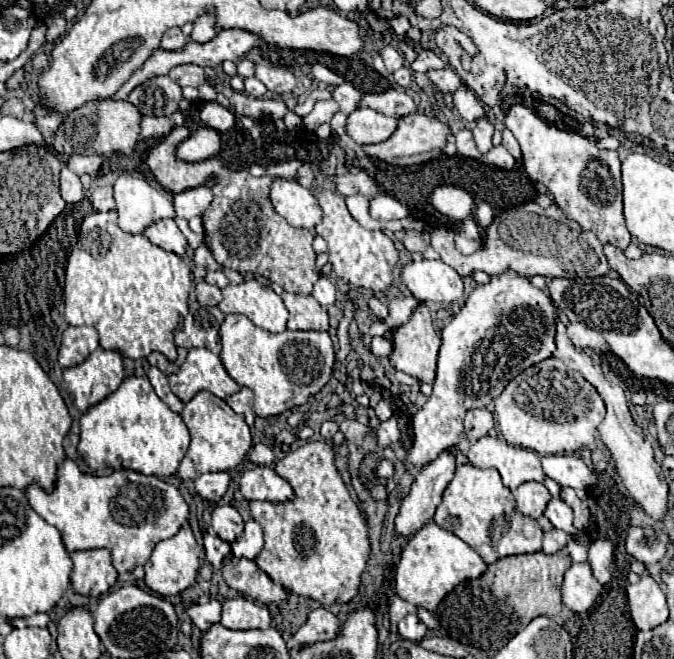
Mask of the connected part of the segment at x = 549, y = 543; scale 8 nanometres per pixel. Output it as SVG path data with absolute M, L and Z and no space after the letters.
M552 529L552 531L544 533L544 549L542 551L544 553L556 553L556 551L560 551L560 549L566 547L568 539L570 539L568 533L564 533L560 529Z

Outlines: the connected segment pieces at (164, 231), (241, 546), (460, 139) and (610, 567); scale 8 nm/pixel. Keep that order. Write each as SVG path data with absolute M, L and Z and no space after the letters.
M162 219L154 225L150 225L146 231L144 231L144 237L150 239L154 245L162 247L164 251L172 251L176 253L178 257L184 257L186 253L186 237L182 235L182 231L178 229L178 225L174 223L174 219Z
M248 521L244 527L244 533L232 543L234 557L244 559L256 559L256 555L262 551L264 539L262 539L262 527L256 521Z
M460 129L456 133L456 147L458 147L458 153L464 155L464 157L472 157L472 159L480 159L482 157L478 153L478 147L474 145L474 137L472 137L470 129Z
M610 539L594 541L588 551L588 563L600 584L608 583L614 571L614 543Z

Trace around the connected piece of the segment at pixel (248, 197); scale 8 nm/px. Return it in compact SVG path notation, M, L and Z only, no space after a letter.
M248 169L230 171L212 185L212 203L204 211L206 245L214 259L234 271L252 271L278 283L284 291L310 295L318 273L314 271L316 253L312 249L314 235L308 229L292 227L280 217L268 197L268 189L276 177L252 177Z

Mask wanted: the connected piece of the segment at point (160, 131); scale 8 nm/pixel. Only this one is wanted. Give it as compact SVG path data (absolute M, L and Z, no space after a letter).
M176 115L174 117L142 117L142 137L162 137L168 135L176 127Z

